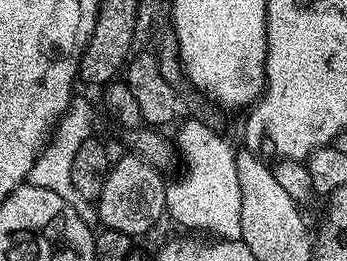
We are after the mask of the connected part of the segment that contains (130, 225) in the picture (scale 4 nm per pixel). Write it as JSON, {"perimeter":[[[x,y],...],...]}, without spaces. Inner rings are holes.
{"perimeter":[[[128,153],[121,160],[114,162],[109,169],[109,176],[103,185],[101,195],[95,201],[97,215],[101,218],[101,227],[118,231],[132,237],[145,235],[161,217],[166,214],[166,180],[161,180],[162,172],[136,153]]]}

